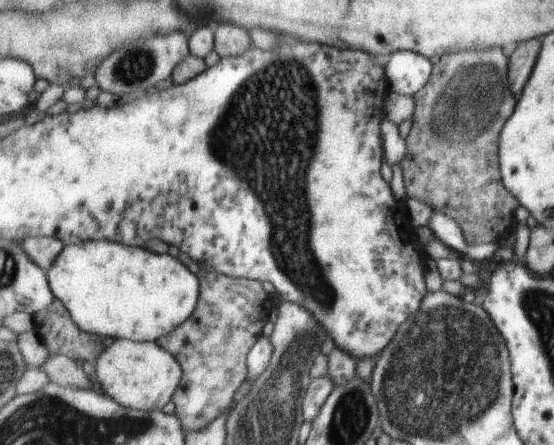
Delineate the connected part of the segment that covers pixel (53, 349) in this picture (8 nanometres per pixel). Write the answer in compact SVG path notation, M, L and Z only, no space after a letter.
M60 298L35 317L37 330L52 357L65 354L74 359L83 358L89 366L93 366L116 341L113 337L84 331Z

